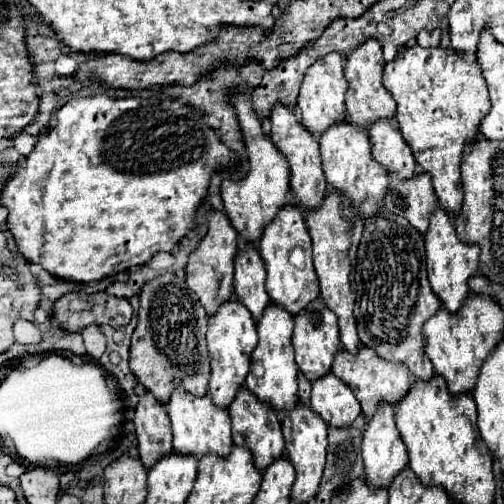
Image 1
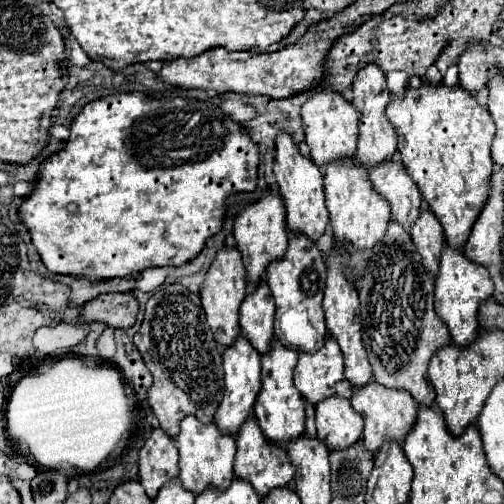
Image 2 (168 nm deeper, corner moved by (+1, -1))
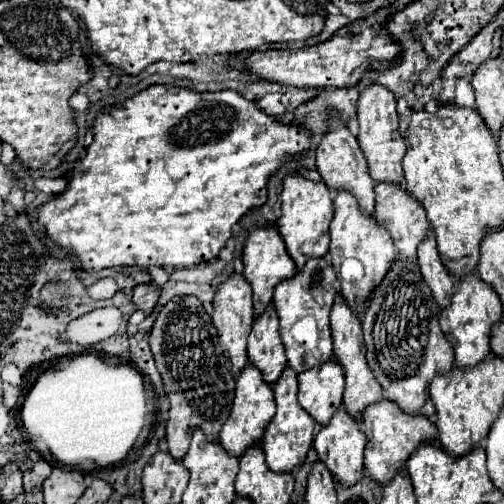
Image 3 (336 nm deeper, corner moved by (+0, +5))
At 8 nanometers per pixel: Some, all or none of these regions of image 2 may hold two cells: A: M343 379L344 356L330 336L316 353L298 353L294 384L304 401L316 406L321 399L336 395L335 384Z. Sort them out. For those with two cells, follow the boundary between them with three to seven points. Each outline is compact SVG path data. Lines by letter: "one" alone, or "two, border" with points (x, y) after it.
A: one

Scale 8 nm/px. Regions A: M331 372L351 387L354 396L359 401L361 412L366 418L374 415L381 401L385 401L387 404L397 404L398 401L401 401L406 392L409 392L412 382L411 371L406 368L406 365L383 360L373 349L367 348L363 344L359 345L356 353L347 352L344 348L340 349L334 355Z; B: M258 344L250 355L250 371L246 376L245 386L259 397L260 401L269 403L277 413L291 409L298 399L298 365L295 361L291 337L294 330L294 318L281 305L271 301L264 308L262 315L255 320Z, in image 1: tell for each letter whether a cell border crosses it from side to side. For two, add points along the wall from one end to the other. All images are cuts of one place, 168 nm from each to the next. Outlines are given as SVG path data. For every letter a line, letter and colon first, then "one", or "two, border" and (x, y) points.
A: one
B: one

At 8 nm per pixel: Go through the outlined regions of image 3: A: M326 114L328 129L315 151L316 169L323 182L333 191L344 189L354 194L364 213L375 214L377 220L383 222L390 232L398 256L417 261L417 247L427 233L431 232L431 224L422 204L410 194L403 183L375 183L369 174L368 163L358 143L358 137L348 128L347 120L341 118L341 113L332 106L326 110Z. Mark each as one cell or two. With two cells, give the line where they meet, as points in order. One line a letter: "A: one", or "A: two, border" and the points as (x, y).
A: two, border (375, 183), (373, 185), (373, 213)

